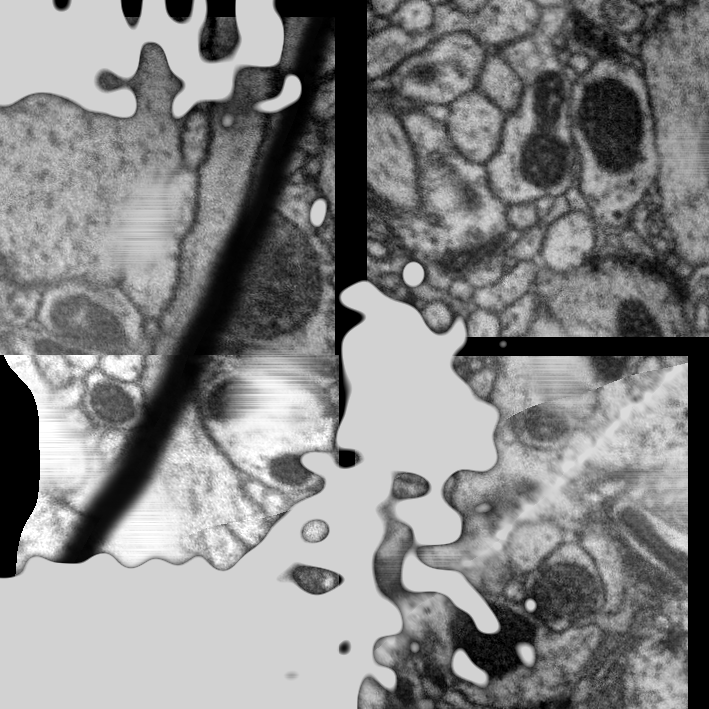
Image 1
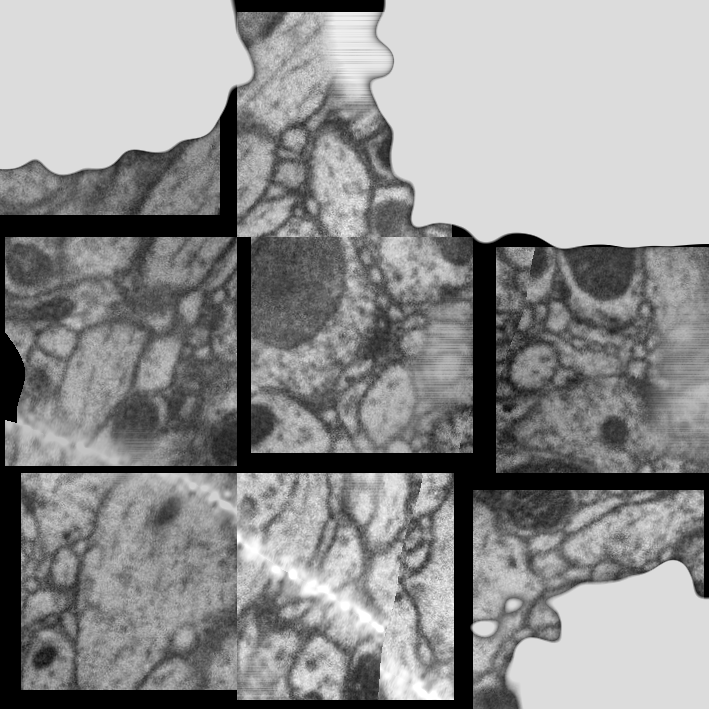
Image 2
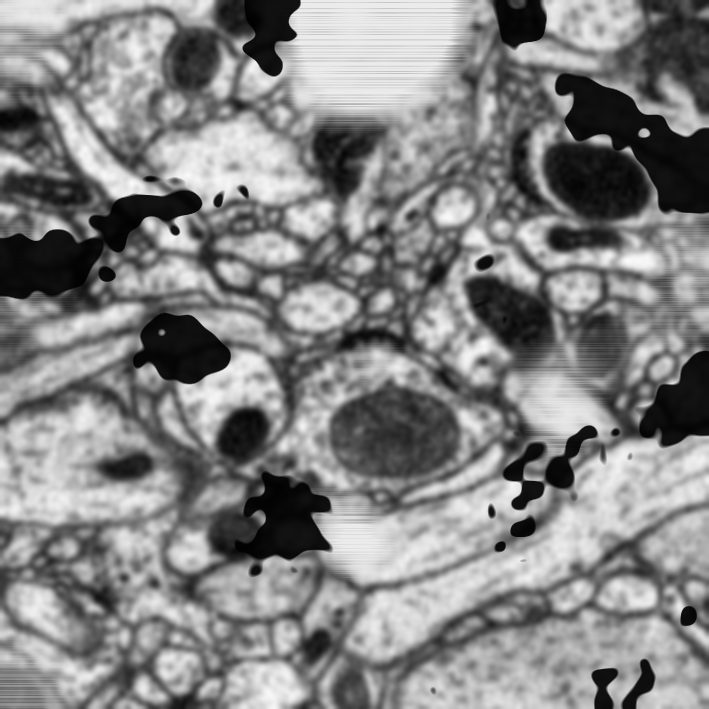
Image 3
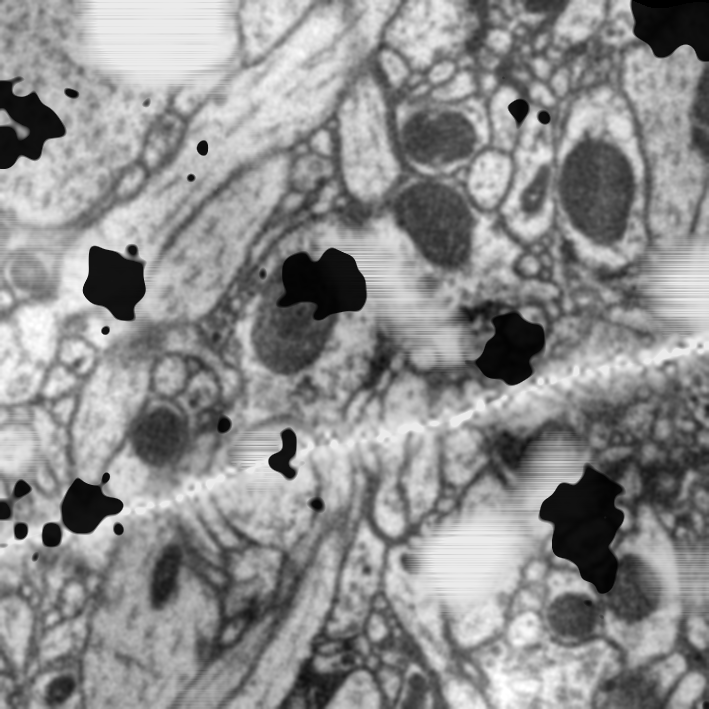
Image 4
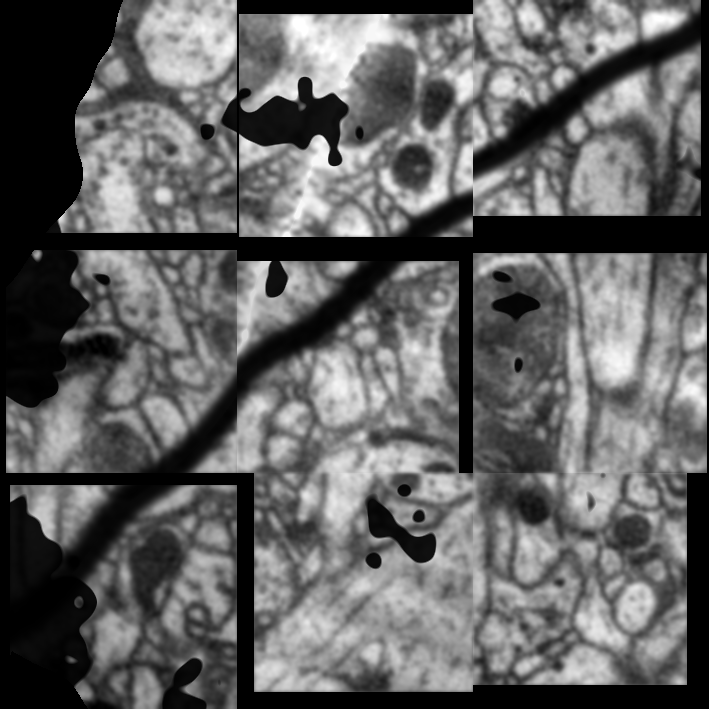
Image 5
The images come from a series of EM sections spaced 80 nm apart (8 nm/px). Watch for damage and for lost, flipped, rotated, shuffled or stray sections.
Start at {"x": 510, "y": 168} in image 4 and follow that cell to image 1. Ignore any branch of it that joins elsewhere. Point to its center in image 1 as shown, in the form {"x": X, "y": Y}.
{"x": 473, "y": 132}

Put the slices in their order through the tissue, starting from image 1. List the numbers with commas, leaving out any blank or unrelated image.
1, 5, 2, 3, 4

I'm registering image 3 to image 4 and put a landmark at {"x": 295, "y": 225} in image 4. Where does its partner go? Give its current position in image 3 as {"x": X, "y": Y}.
{"x": 476, "y": 460}

